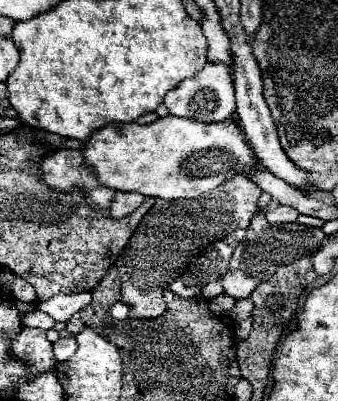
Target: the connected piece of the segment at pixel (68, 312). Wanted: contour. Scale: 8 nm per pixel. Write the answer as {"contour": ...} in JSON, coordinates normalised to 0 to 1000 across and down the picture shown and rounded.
{"contour":[[[269,728],[204,733],[204,738],[186,733],[186,738],[163,738],[139,753],[109,753],[109,768],[139,778],[169,803],[198,803],[222,778],[246,773],[263,753],[269,753]]]}

